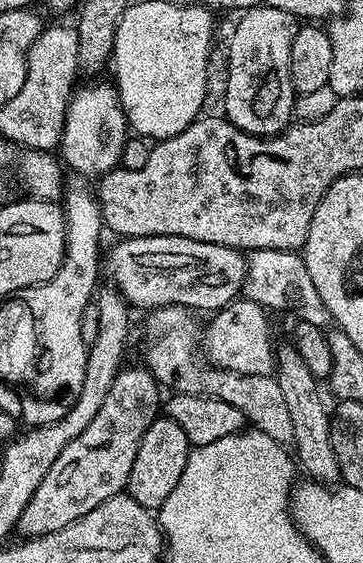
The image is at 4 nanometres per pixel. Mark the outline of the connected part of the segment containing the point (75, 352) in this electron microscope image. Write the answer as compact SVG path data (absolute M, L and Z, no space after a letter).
M68 184L61 204L63 217L67 220L67 252L63 255L57 275L53 275L53 279L49 279L45 285L33 285L29 290L40 311L45 353L45 364L38 376L35 394L51 398L47 401L33 396L22 402L23 417L31 427L59 421L77 395L81 395L87 358L87 344L85 339L81 339L81 315L85 315L85 307L92 304L96 296L95 280L99 277L99 269L101 273L99 232L104 232L105 226L98 196L83 185Z

